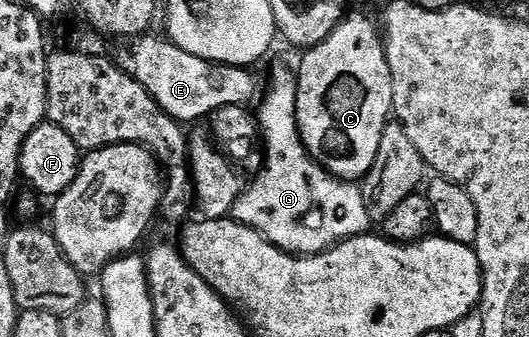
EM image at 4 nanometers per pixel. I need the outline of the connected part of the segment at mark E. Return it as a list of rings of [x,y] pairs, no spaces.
[[[147,33],[137,36],[129,44],[130,51],[124,52],[122,59],[120,58],[120,66],[133,79],[140,81],[140,85],[144,85],[144,89],[148,89],[152,101],[156,101],[156,105],[160,105],[160,109],[164,109],[164,113],[168,113],[179,123],[183,125],[197,124],[209,117],[216,109],[224,109],[224,105],[246,105],[251,102],[249,99],[254,94],[256,94],[255,96],[259,94],[258,79],[253,75],[250,67],[237,67],[227,63],[208,61],[204,57],[196,57],[192,53],[180,49],[175,45],[173,39],[169,37],[161,39],[160,36],[154,34]]]

